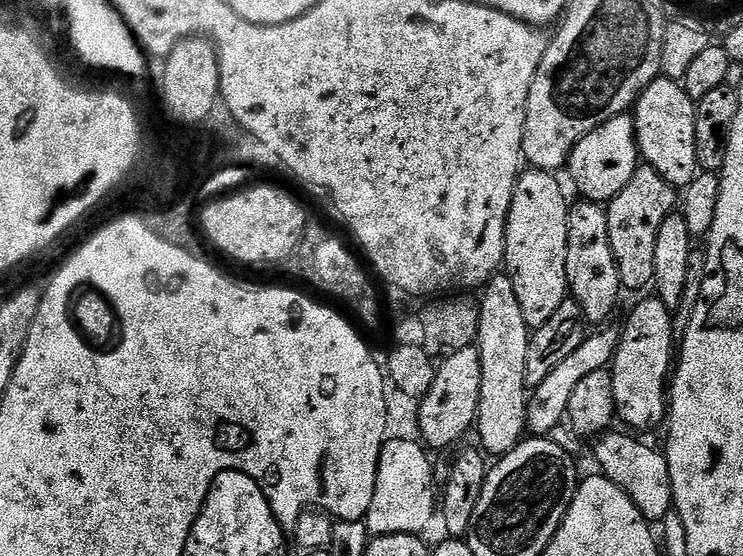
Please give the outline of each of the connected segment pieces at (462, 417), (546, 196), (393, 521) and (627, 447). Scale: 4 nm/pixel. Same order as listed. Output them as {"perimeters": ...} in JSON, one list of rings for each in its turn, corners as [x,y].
{"perimeters":[[[[475,345],[466,346],[463,349],[451,351],[443,364],[437,367],[437,376],[434,385],[427,392],[420,403],[419,428],[423,443],[432,450],[446,448],[458,441],[466,432],[473,427],[476,420],[477,406],[481,392],[481,356],[480,349]]],[[[529,167],[521,171],[506,222],[503,267],[510,282],[514,282],[514,294],[518,294],[518,306],[522,306],[522,318],[526,318],[532,330],[550,322],[558,306],[570,296],[566,278],[570,200],[564,197],[564,188],[556,179],[553,173],[540,168]]],[[[414,440],[384,441],[378,462],[378,478],[374,482],[374,498],[366,517],[368,531],[373,537],[424,534],[432,515],[438,512],[438,484],[432,473],[429,449]]],[[[609,430],[595,441],[596,460],[600,463],[599,471],[613,480],[626,495],[638,506],[638,510],[649,520],[664,520],[673,511],[672,503],[672,479],[670,478],[670,466],[668,457],[663,451],[651,448],[640,440],[635,440],[627,431],[616,432]]]]}

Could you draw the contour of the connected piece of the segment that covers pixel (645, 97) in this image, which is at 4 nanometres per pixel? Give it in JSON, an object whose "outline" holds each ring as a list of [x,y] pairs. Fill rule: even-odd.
{"outline":[[[661,74],[648,83],[634,105],[636,146],[643,163],[656,168],[678,190],[687,188],[700,168],[698,142],[694,134],[696,101],[686,94],[683,83]]]}

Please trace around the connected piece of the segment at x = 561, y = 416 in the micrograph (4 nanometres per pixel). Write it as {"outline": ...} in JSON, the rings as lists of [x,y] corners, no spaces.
{"outline":[[[600,326],[589,331],[582,342],[582,346],[578,346],[578,350],[574,350],[574,354],[567,356],[559,366],[554,366],[554,370],[550,370],[550,375],[544,379],[542,386],[531,389],[528,397],[527,431],[533,437],[547,437],[555,428],[561,427],[565,423],[570,398],[574,395],[578,382],[582,382],[582,378],[586,378],[586,374],[594,374],[594,370],[602,370],[611,365],[620,345],[621,334],[619,327],[612,327]]]}

